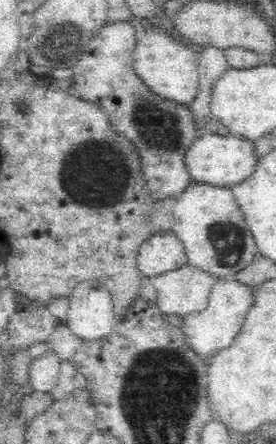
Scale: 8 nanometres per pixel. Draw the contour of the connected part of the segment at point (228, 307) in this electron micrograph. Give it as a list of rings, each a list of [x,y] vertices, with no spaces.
[[[231,278],[220,279],[219,283],[213,286],[205,309],[177,315],[179,317],[177,329],[181,332],[181,340],[199,359],[203,359],[203,361],[211,359],[218,351],[229,347],[233,335],[237,333],[237,329],[241,325],[242,316],[245,315],[247,307],[252,305],[253,297],[254,290],[246,285]]]

